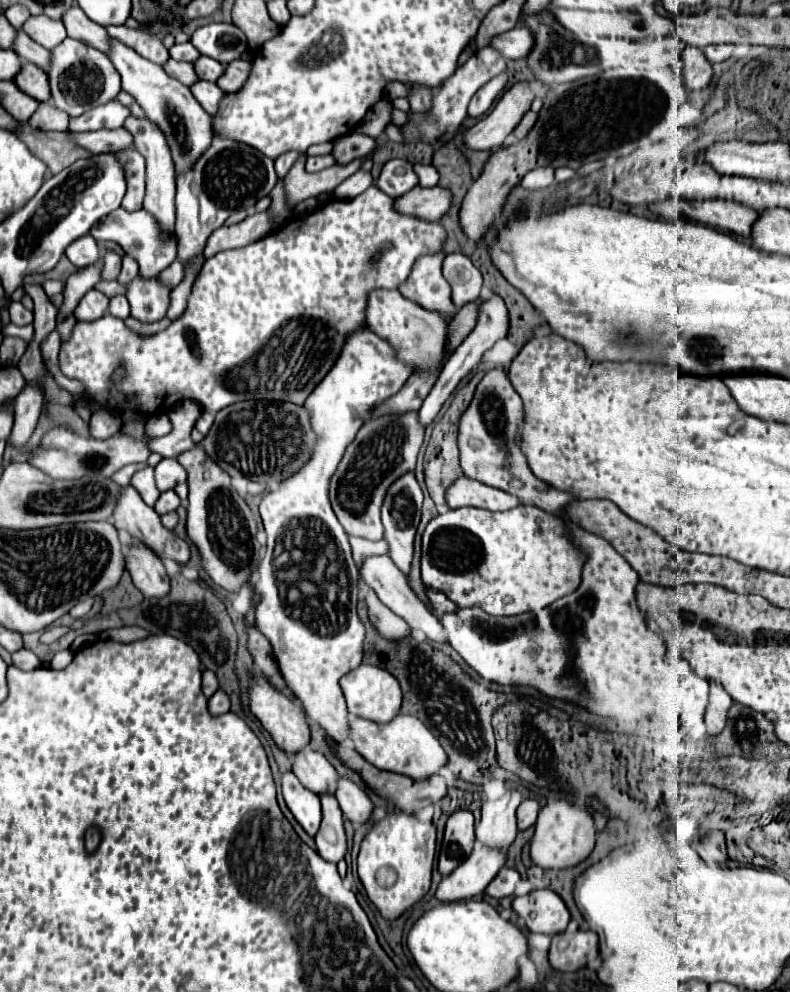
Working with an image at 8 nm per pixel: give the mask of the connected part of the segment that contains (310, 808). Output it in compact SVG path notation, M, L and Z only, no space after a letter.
M293 772L283 774L283 798L287 802L287 808L295 816L295 820L303 826L303 830L309 836L315 836L321 824L321 802L319 796L309 792Z

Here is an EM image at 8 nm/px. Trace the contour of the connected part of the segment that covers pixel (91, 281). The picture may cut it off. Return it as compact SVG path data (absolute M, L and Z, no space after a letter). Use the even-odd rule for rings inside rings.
M103 258L95 262L95 266L87 266L69 276L63 292L63 306L59 308L59 320L71 316L79 300L101 280L101 268L103 268Z

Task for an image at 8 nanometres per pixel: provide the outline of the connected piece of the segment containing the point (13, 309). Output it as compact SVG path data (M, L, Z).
M11 302L9 314L11 314L11 322L15 322L17 326L25 326L33 322L33 312L29 312L21 302Z

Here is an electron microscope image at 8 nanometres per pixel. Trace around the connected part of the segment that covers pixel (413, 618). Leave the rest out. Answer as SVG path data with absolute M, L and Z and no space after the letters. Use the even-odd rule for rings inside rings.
M371 556L363 562L361 568L361 578L375 590L375 594L379 596L379 600L391 608L397 616L401 616L409 626L411 626L412 636L417 640L429 640L437 642L437 644L447 644L447 636L443 632L443 626L439 622L439 618L433 614L433 610L429 610L419 598L417 594L409 588L407 578L403 578L403 572L391 562L389 556Z

